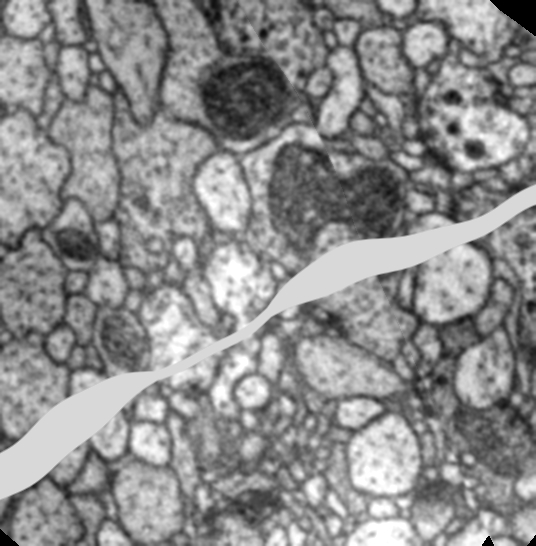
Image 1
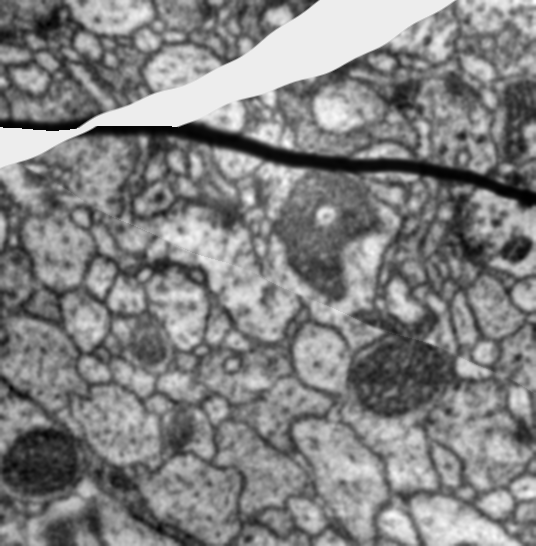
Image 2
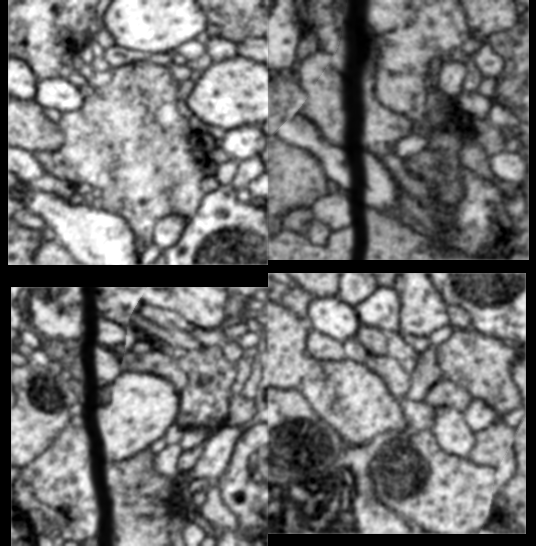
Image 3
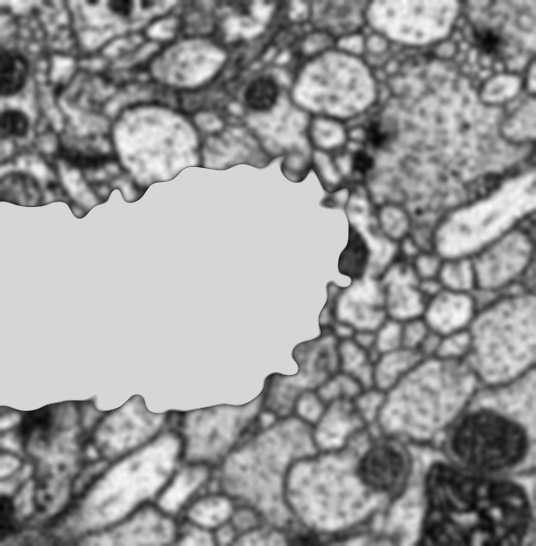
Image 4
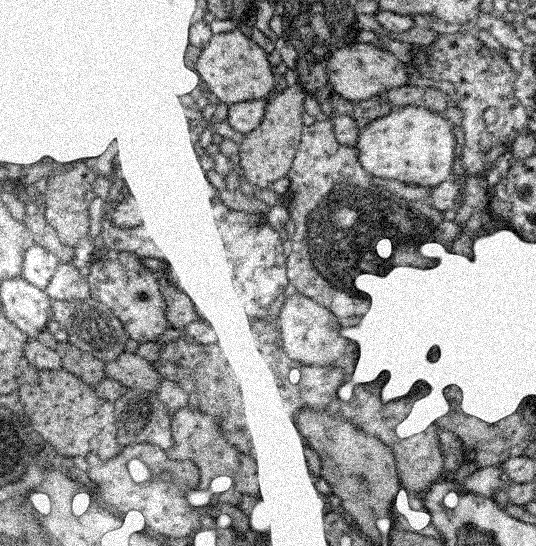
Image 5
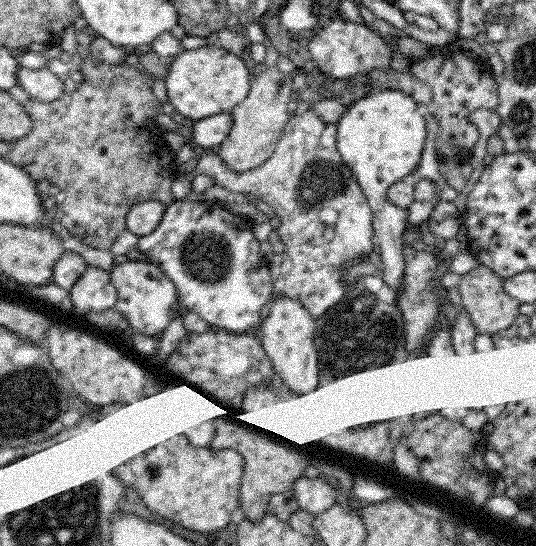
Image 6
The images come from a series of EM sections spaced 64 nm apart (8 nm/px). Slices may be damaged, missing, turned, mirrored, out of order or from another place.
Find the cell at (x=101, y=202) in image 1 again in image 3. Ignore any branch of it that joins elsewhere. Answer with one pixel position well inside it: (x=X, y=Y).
(x=288, y=180)

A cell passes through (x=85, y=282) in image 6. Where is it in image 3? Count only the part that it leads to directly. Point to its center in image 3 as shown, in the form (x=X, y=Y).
(x=380, y=310)

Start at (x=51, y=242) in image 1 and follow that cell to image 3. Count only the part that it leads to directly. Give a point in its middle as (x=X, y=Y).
(x=449, y=430)

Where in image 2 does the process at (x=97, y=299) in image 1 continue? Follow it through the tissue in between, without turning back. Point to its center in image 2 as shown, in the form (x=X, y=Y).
(x=181, y=387)

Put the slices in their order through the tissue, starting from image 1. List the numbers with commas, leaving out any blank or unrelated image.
1, 5, 2, 6, 4, 3

